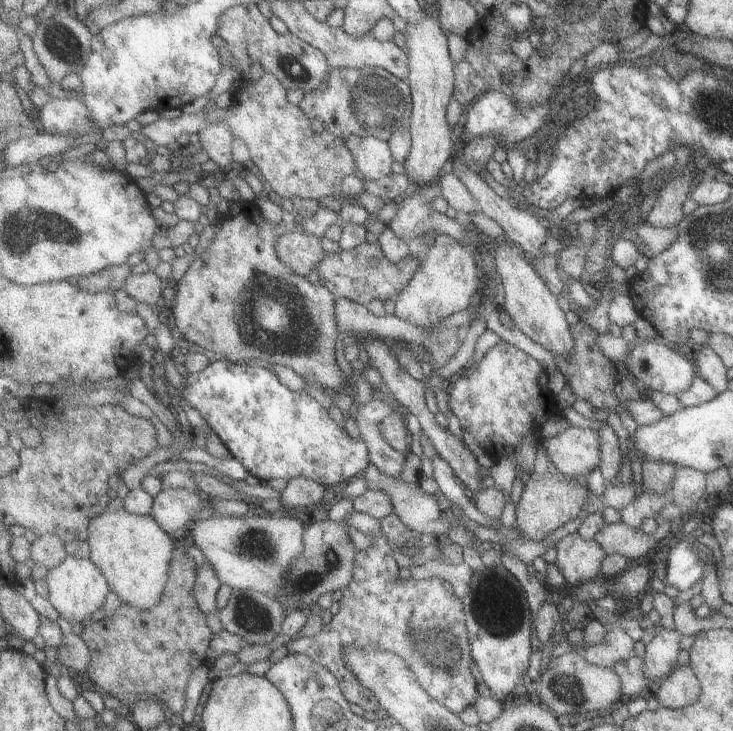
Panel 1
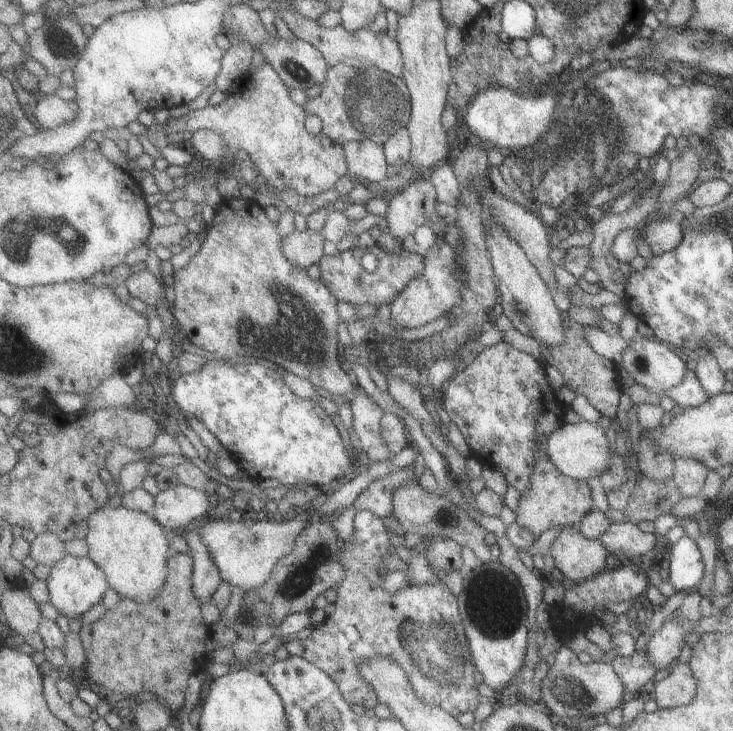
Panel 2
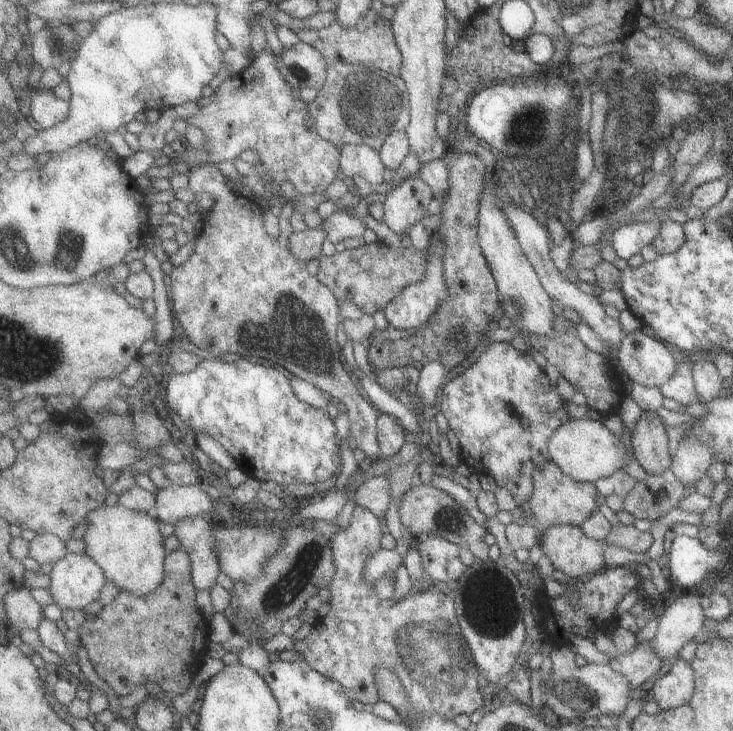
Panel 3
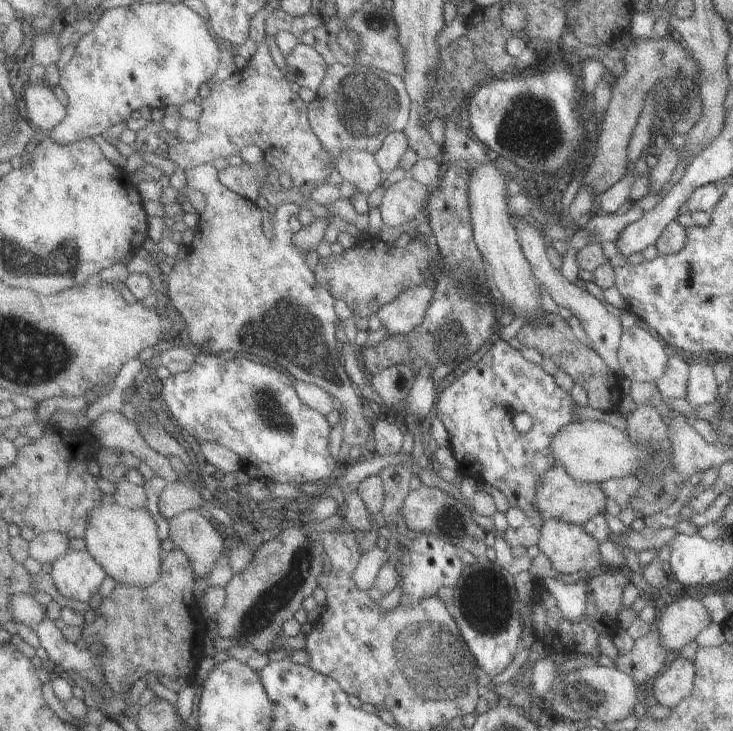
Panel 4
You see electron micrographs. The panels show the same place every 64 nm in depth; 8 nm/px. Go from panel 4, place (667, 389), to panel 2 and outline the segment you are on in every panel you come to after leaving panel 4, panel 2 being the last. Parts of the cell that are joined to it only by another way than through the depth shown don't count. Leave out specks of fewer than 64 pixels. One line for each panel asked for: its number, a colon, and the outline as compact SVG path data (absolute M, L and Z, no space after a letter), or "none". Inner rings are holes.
2: M689 370L685 380L673 388L669 388L665 392L667 398L673 398L679 402L681 410L693 410L693 408L699 408L703 404L707 404L711 400L709 392L701 386L701 380L697 378L697 372L695 370Z
3: M679 362L677 372L661 386L661 392L665 398L673 398L679 402L685 402L689 406L691 402L697 402L697 388L695 388L695 376L693 376L693 364Z

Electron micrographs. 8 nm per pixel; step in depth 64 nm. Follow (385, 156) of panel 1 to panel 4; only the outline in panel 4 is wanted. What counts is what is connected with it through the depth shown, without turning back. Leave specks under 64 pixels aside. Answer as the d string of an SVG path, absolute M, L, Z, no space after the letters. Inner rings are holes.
M363 150L345 152L339 158L337 172L353 186L353 196L349 198L353 210L357 214L369 214L369 194L373 194L373 190L377 190L379 186L385 186L381 182L383 168L375 160L375 154Z

